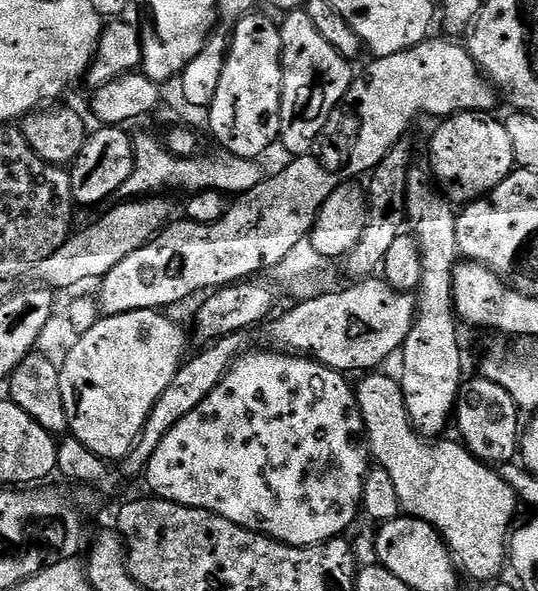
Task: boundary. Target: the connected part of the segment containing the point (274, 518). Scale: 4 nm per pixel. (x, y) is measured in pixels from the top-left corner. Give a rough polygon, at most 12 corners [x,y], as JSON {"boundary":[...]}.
{"boundary":[[242,354],[159,442],[154,497],[310,548],[371,467],[354,385]]}

